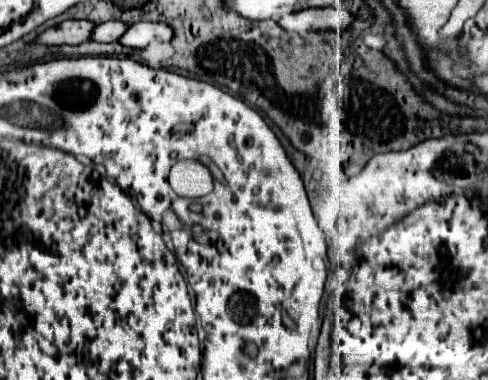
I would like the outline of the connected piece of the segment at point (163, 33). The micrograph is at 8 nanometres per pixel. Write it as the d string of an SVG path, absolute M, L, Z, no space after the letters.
M138 22L138 24L132 24L124 36L120 36L120 44L128 46L128 48L134 48L134 50L142 50L154 40L168 42L170 36L172 36L170 32L172 30L170 30L170 26L166 28L166 24Z

